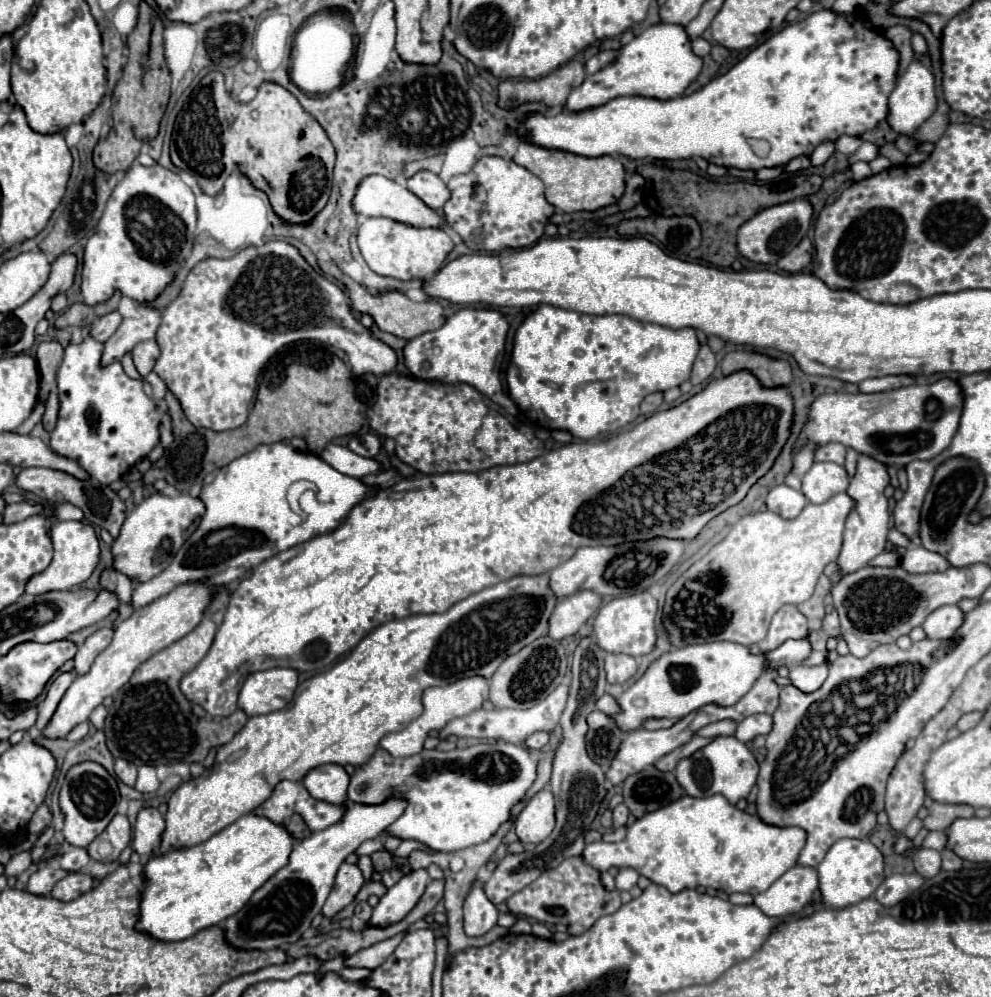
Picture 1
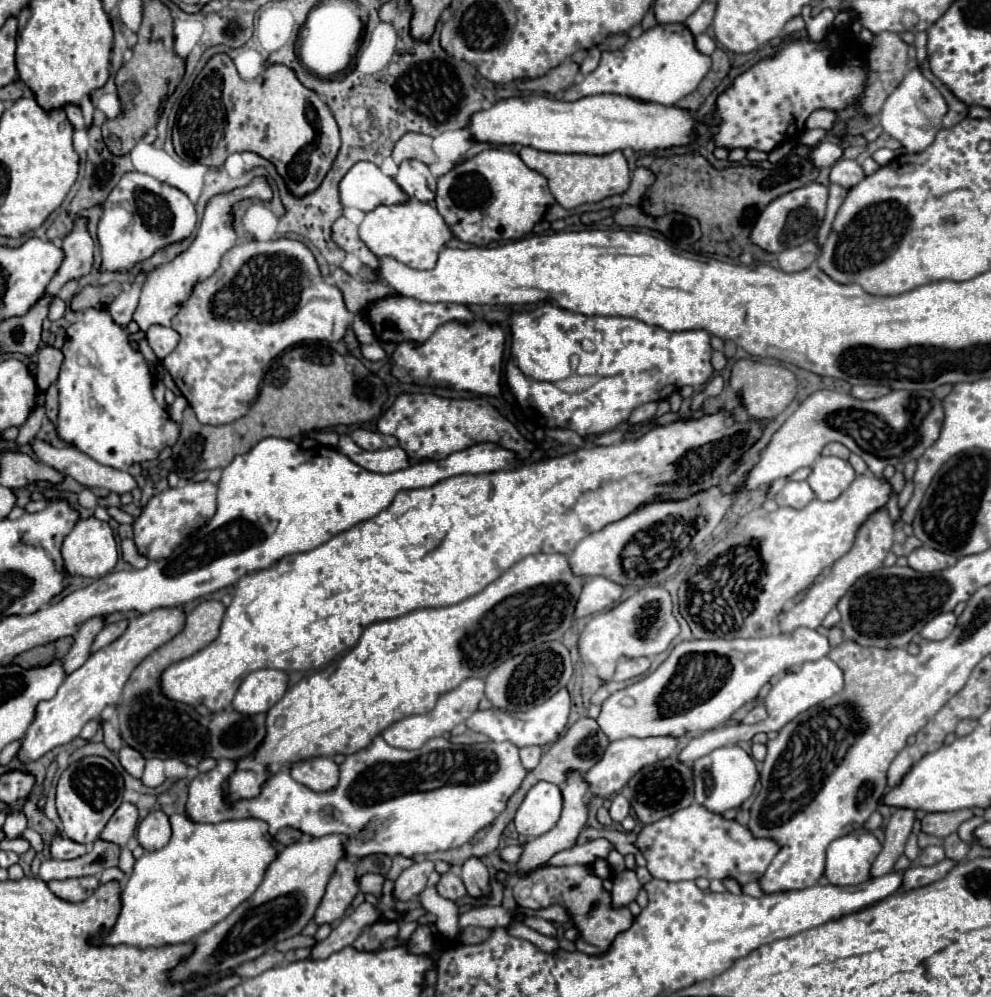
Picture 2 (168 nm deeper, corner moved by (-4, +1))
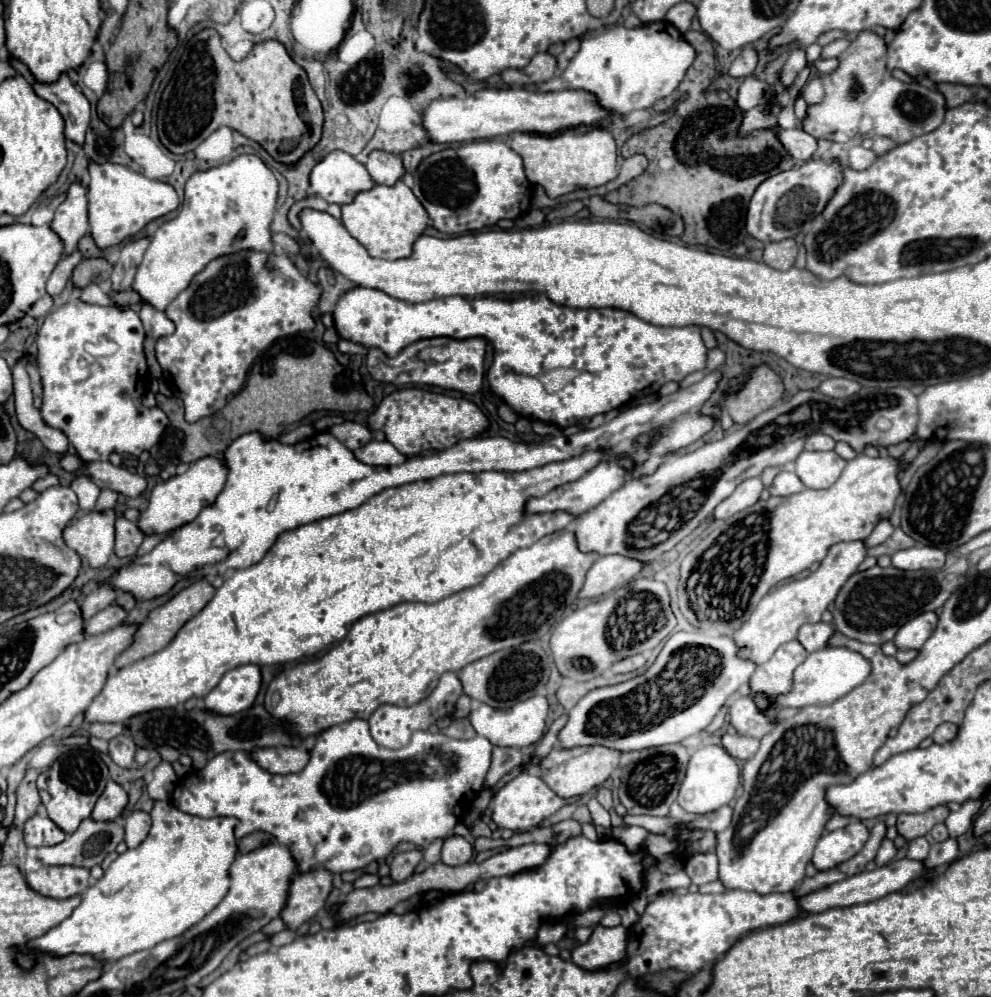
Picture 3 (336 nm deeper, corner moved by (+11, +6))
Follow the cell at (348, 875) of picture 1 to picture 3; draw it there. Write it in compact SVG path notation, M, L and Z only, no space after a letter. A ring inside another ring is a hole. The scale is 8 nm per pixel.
M326 868L298 874L290 884L288 904L282 912L282 920L288 924L288 928L298 930L312 916L316 916L316 912L324 908L332 888L334 878L332 872L328 872Z

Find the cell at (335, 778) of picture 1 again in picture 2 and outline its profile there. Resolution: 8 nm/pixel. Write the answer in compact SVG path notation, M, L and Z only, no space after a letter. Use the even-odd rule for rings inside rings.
M311 757L289 767L295 781L303 783L313 791L333 789L339 781L339 767L331 757Z

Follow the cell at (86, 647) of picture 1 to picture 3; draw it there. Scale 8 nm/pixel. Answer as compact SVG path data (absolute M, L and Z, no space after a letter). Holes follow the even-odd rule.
M108 606L104 610L100 610L96 616L92 616L86 626L84 626L84 634L92 636L92 634L102 634L108 632L112 628L116 628L118 624L122 624L126 618L126 612L120 606Z

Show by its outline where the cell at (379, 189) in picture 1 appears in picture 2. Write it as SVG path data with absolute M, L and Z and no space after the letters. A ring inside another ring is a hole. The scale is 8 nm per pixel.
M357 161L339 183L339 197L345 207L373 211L379 205L395 205L407 201L401 187L381 173L371 161Z

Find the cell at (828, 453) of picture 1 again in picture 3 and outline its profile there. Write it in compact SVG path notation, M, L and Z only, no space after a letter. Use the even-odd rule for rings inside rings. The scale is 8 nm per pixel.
M816 432L816 434L810 434L806 438L806 446L804 448L806 450L834 450L834 446L836 446L836 442L830 436Z

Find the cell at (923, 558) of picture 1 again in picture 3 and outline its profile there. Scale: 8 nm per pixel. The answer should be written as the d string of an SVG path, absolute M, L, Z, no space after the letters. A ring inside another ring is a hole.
M916 544L912 548L898 550L892 556L892 566L900 570L924 570L924 568L940 568L944 560L946 560L944 550Z

